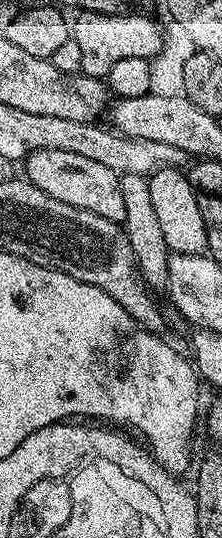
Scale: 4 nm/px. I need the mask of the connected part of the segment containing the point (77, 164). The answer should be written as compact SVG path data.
M34 151L28 154L22 168L26 172L26 180L38 191L46 191L50 199L58 199L58 203L70 203L70 207L82 207L82 211L94 211L94 215L102 215L102 219L123 222L126 207L122 200L122 191L118 187L118 174L110 171L102 163L94 163L94 159L86 159L82 155L74 155L71 151Z

